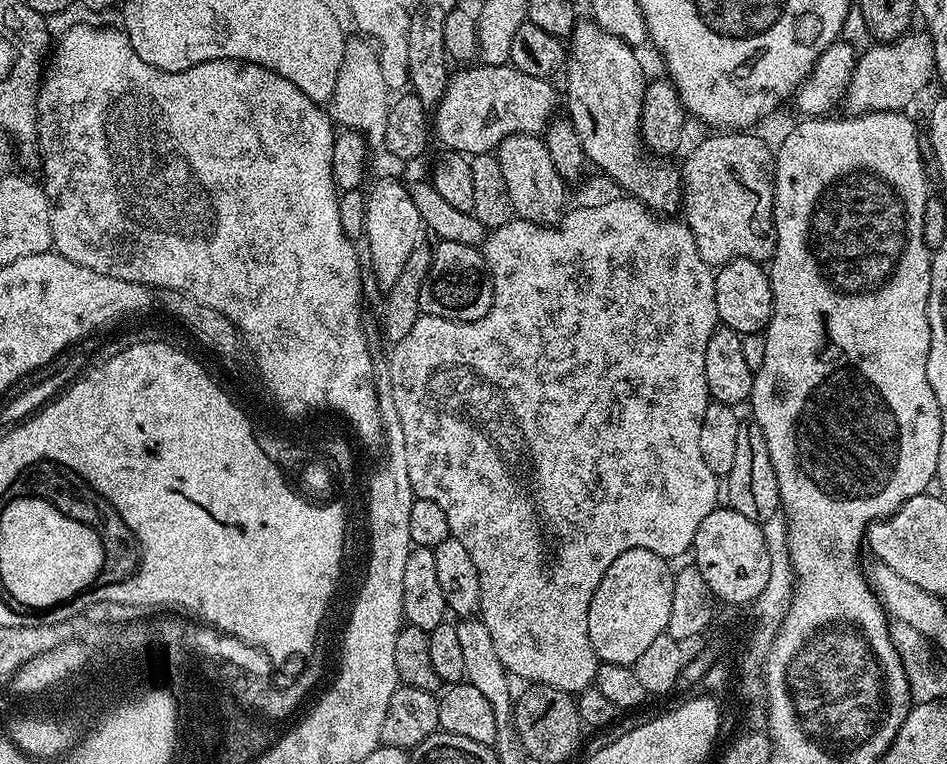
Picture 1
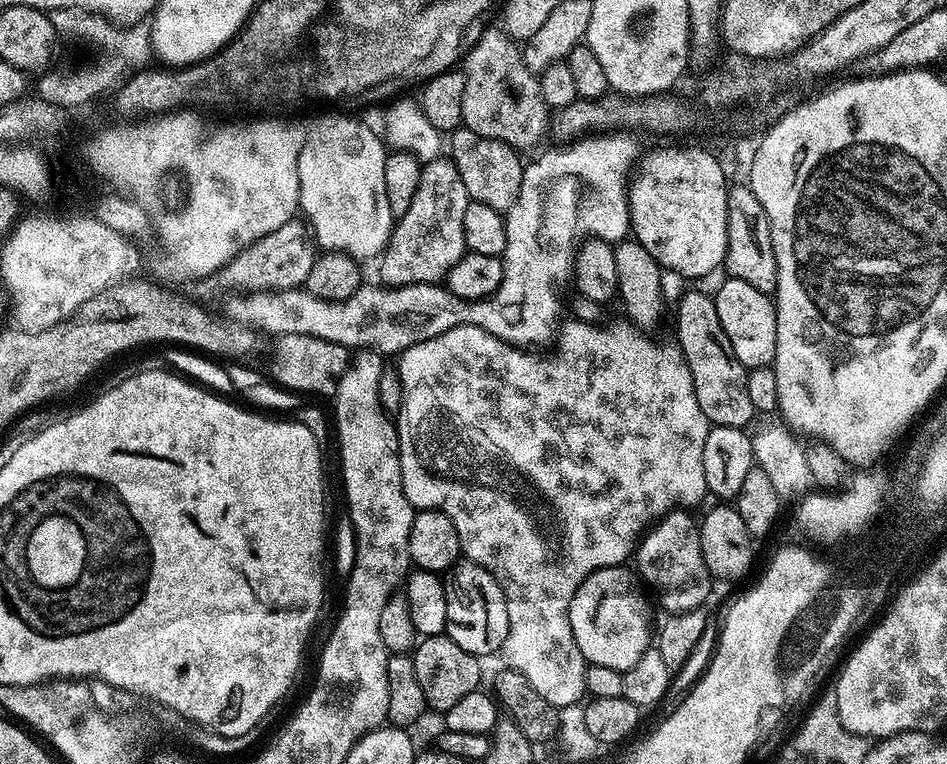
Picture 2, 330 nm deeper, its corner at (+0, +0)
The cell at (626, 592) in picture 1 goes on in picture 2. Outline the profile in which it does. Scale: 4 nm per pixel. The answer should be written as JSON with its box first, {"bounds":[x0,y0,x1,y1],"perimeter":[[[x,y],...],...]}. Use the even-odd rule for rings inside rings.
{"bounds":[568,566,654,672],"perimeter":[[[621,566],[598,570],[578,586],[568,611],[570,630],[588,664],[610,666],[610,670],[625,672],[650,647],[654,628],[648,625],[648,604],[635,583],[633,569]]]}

